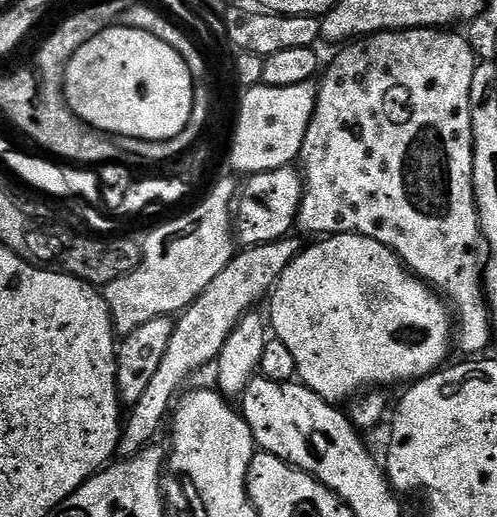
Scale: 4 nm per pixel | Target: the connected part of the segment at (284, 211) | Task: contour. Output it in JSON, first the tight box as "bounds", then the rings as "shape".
{"bounds":[233,168,303,246],"shape":[[[298,168],[274,169],[252,173],[242,182],[233,205],[233,232],[240,246],[273,243],[292,232],[299,216],[299,201],[303,197],[303,175]]]}

